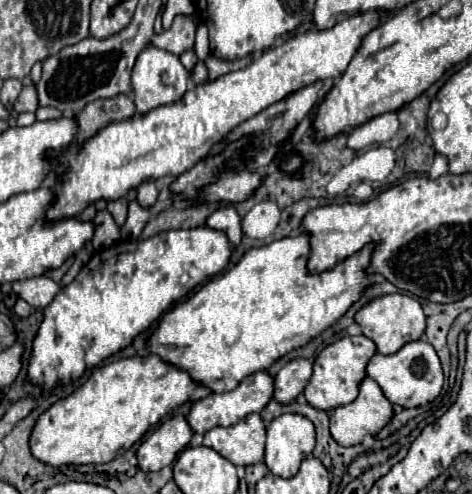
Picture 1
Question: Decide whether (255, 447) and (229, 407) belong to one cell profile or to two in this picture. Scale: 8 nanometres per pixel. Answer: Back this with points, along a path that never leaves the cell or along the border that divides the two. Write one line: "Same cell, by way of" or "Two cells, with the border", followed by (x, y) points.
Two cells, with the border (204, 435), (211, 428), (216, 428), (217, 426), (229, 427), (237, 424), (237, 422), (240, 422), (249, 414), (260, 413)

